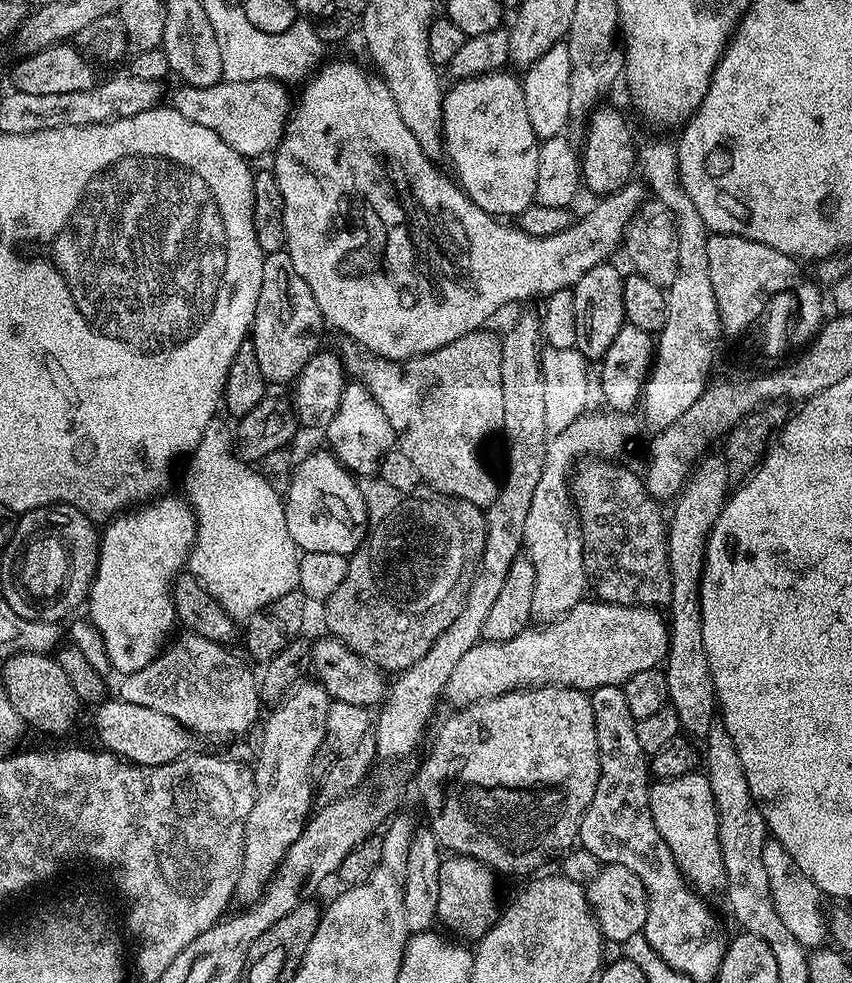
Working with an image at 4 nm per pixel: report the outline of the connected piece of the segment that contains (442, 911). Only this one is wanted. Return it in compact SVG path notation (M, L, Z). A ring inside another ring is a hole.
M452 854L441 859L438 870L437 921L441 925L444 923L449 928L447 931L461 941L479 942L492 929L498 915L496 879L498 876L493 869L469 856Z

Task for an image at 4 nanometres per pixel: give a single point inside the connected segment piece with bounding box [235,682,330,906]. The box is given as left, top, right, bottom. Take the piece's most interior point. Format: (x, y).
(296, 730)

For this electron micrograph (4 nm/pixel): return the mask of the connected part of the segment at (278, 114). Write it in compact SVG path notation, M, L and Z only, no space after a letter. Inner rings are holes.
M222 79L220 83L205 88L180 86L170 96L171 107L176 108L182 118L190 118L190 122L198 122L198 126L206 126L206 130L214 130L226 146L230 146L245 158L252 156L267 157L280 145L284 127L288 125L290 115L290 96L283 83L276 79L232 82Z

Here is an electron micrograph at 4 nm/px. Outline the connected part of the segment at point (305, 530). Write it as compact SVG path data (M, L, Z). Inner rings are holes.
M323 451L310 453L301 464L299 461L295 465L292 481L288 484L288 491L282 500L286 525L301 553L325 552L349 557L363 544L365 536L368 535L368 511L353 473L349 472L331 451Z

